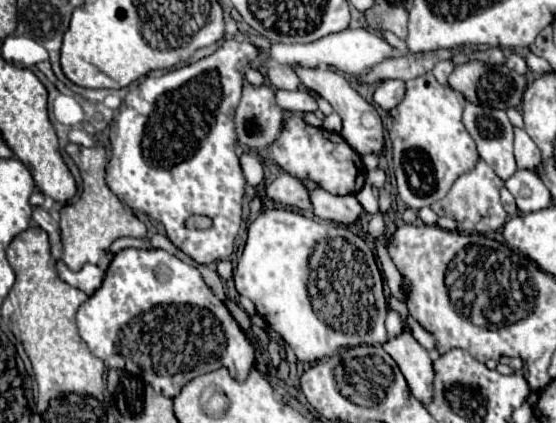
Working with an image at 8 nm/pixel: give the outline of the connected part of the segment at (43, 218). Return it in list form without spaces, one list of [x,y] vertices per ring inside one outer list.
[[[36,206],[36,208],[32,210],[32,220],[34,220],[40,228],[44,228],[44,230],[48,232],[48,236],[50,236],[50,246],[52,246],[52,258],[54,258],[54,260],[60,260],[62,242],[60,242],[58,222],[50,216],[48,210],[44,210],[44,208],[40,208],[40,206]]]

